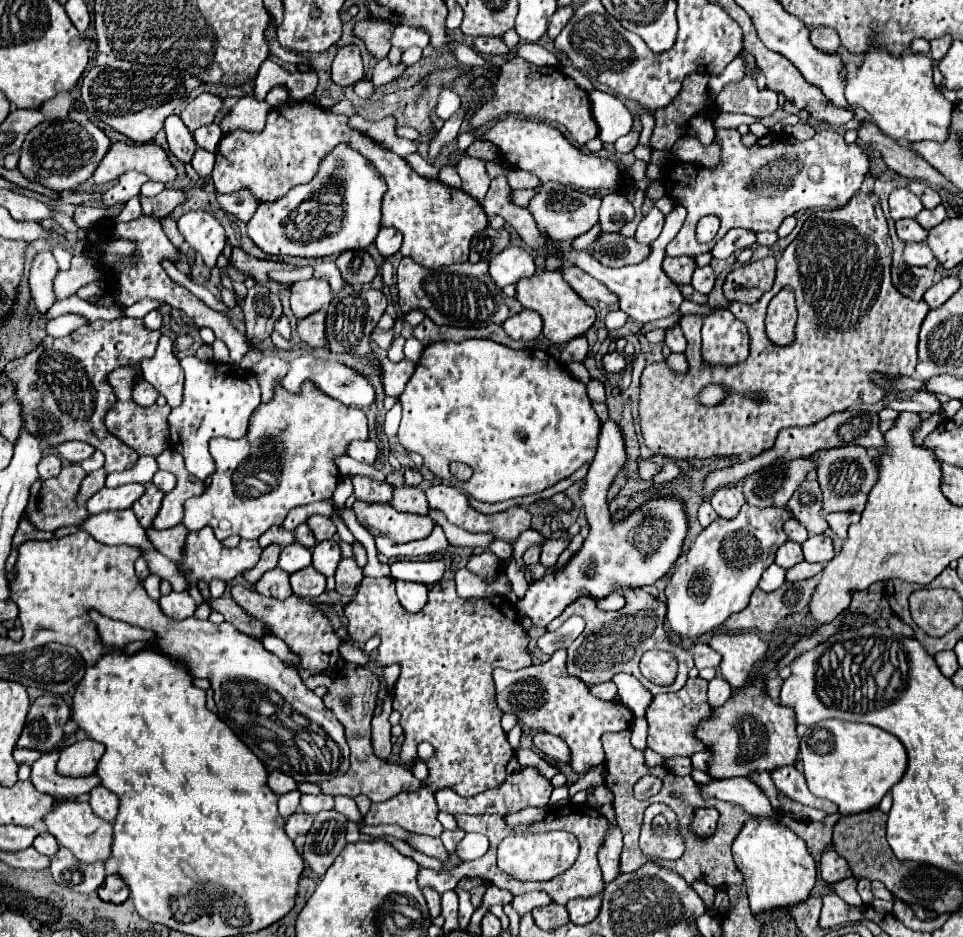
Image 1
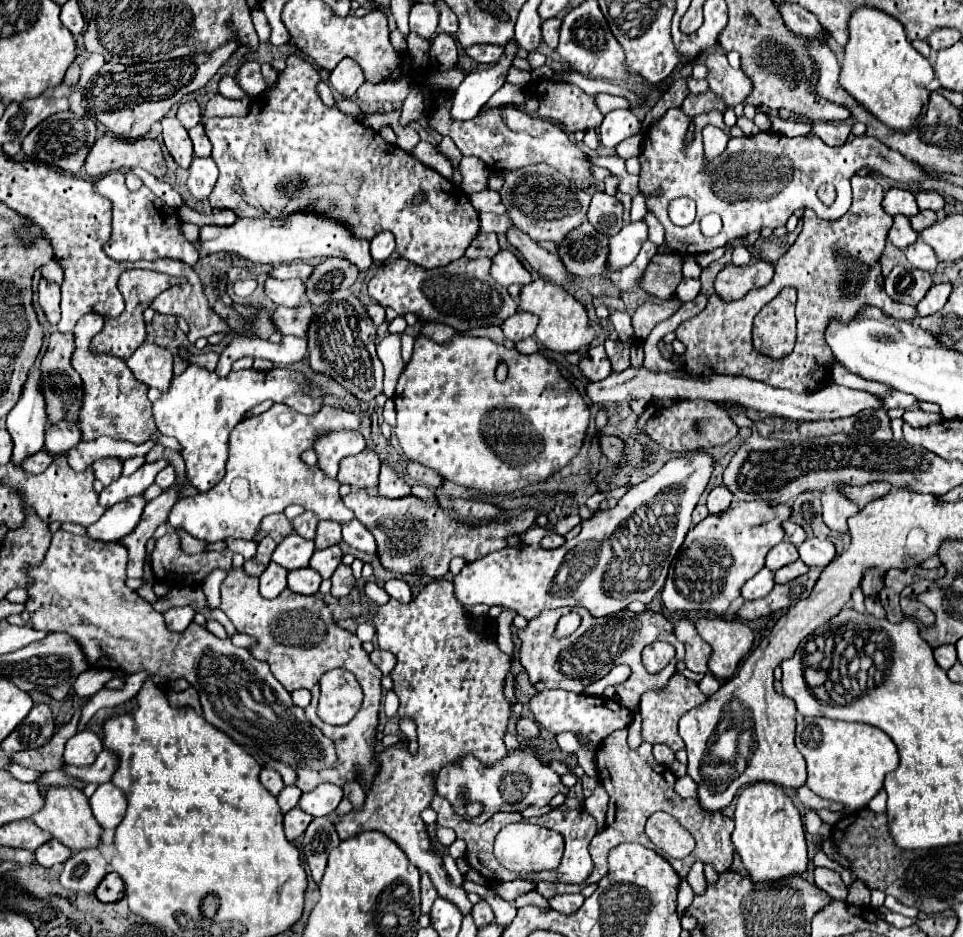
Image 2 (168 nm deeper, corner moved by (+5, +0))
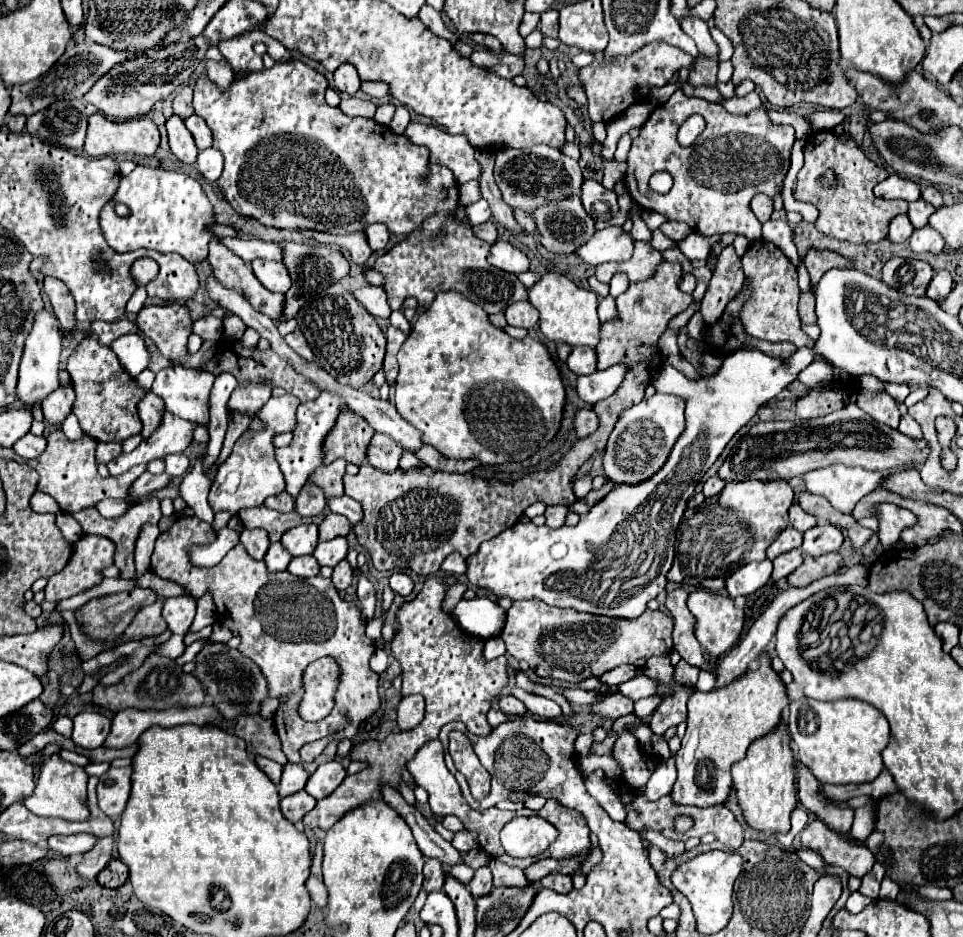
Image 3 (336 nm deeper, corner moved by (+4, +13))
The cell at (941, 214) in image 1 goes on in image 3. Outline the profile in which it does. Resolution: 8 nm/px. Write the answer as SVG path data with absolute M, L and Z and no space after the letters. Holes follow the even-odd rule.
M922 198L916 202L910 202L910 206L908 206L908 218L914 228L924 228L928 224L928 218L932 216L932 212L934 212L934 206L924 202Z

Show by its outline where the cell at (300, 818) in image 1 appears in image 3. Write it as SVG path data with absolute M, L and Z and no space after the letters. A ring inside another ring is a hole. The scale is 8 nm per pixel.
M300 790L298 794L290 794L288 798L282 798L280 808L282 808L282 814L290 822L298 822L314 808L314 804L316 804L316 800L312 796L308 796L304 790Z

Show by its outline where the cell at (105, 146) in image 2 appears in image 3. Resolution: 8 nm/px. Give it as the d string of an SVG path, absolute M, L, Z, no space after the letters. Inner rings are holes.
M102 114L88 118L88 134L84 152L88 156L108 156L118 152L134 152L152 156L160 144L160 134L148 116L130 118L124 122L108 120Z

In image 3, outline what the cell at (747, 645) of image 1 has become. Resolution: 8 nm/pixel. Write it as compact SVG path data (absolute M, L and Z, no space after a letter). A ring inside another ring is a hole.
M696 590L688 594L688 610L696 618L694 624L694 634L698 642L708 650L712 656L722 656L726 654L732 646L736 646L742 626L744 626L744 612L734 606L734 600L728 598L726 594L716 594L710 590Z

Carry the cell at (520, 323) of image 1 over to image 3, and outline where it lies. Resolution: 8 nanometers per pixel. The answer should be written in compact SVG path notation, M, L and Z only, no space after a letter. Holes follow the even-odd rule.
M516 302L516 304L508 306L506 320L510 326L530 330L538 322L538 310L530 302Z

